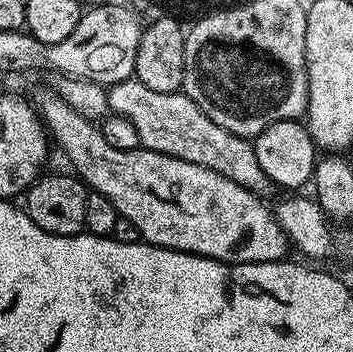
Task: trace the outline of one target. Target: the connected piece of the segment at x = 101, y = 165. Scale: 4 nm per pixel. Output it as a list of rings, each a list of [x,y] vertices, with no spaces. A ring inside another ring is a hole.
[[[50,89],[39,91],[33,98],[33,106],[39,112],[40,119],[47,129],[47,134],[57,146],[63,150],[63,155],[72,163],[74,174],[82,179],[84,184],[92,192],[101,194],[108,198],[116,209],[118,218],[133,221],[133,225],[137,225],[140,240],[151,243],[155,247],[168,247],[174,251],[187,251],[190,255],[204,255],[207,259],[219,259],[222,263],[278,263],[288,258],[289,244],[287,242],[287,234],[281,229],[279,222],[275,220],[275,212],[270,206],[263,204],[264,200],[256,195],[254,191],[245,189],[241,185],[237,185],[237,181],[229,181],[229,177],[221,177],[221,173],[217,173],[213,169],[205,169],[205,165],[193,165],[193,161],[181,161],[177,157],[169,157],[165,153],[157,153],[156,151],[148,151],[142,147],[126,151],[125,149],[113,149],[113,145],[109,145],[109,141],[105,141],[102,130],[92,120],[81,117],[81,113],[77,113],[71,108],[63,98],[56,95]]]

